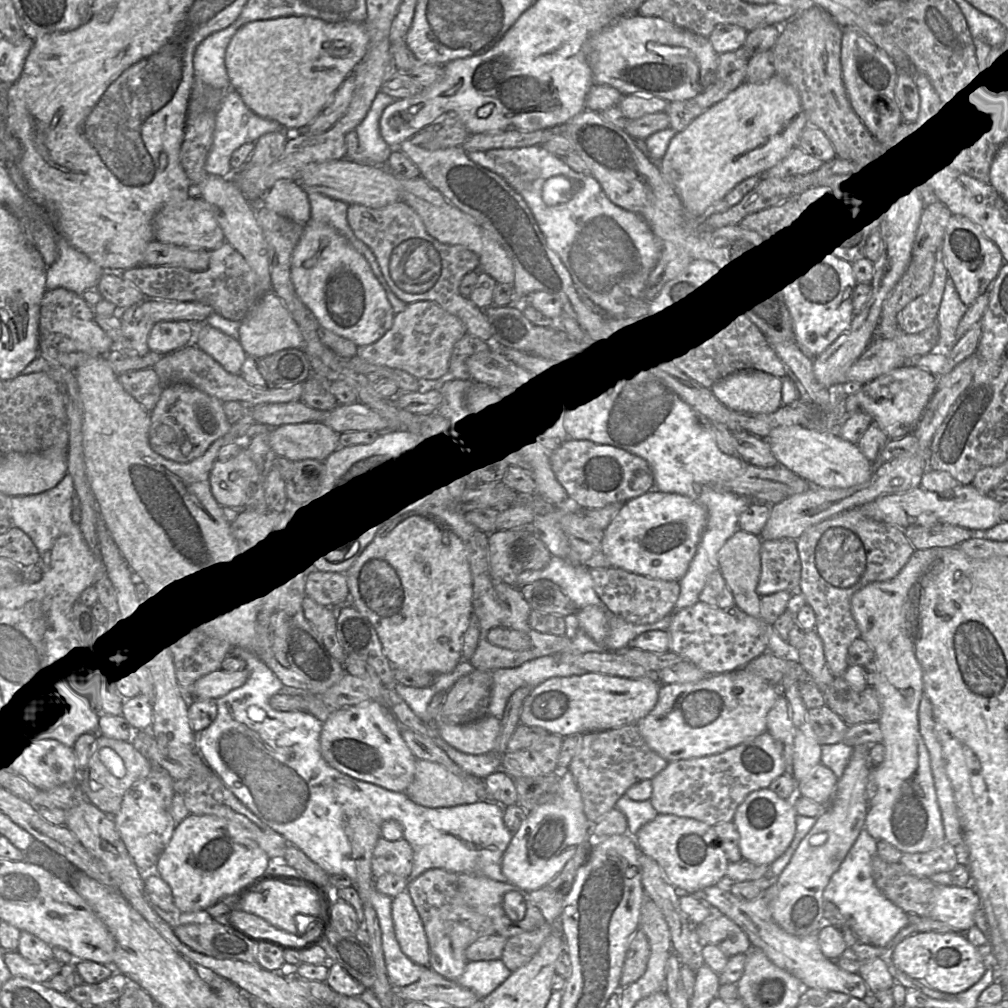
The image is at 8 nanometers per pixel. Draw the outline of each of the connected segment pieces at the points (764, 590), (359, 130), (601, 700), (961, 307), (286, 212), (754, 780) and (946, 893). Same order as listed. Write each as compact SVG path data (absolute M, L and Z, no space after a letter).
M794 539L761 540L760 575L756 586L760 597L783 590L797 592L800 574L801 563Z
M379 91L362 122L355 128L359 149L353 161L374 166L386 165L393 151L382 138L379 131L379 121L384 109L395 99Z
M595 672L553 677L534 687L523 701L520 724L541 727L562 738L636 725L656 706L661 685L651 678L630 679Z
M948 274L936 317L939 326L939 341L936 350L948 351L957 342L956 330L967 308Z
M278 180L262 199L262 206L303 226L310 221L308 195L296 180Z
M766 731L720 754L668 762L668 765L651 780L650 802L658 814L690 818L709 826L715 826L719 823L732 822L738 806L751 792L770 787L775 779L785 773L786 767L780 753L780 745Z
M935 885L929 917L948 924L957 933L966 933L975 925L980 898L974 889Z

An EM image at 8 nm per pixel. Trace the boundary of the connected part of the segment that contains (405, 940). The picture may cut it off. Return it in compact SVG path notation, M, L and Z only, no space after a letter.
M404 890L392 898L394 931L402 952L414 963L429 965L429 946L422 920L413 901Z

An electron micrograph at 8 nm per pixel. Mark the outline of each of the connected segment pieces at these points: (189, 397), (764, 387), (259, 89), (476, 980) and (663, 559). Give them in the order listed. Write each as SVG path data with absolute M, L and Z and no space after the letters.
M175 385L162 389L161 397L151 412L148 441L151 449L177 463L190 463L202 457L210 446L231 429L223 403L189 385Z
M760 370L736 371L715 382L711 390L715 397L734 412L768 414L775 412L781 405L782 380Z
M310 16L251 21L233 35L225 51L230 87L256 115L278 122L283 129L302 132L329 102L334 92L366 54L369 35L364 22L326 22Z
M501 959L468 961L456 982L473 991L480 999L492 993L510 974L511 971Z
M652 489L620 506L604 529L602 550L611 567L650 578L679 581L686 573L707 524L706 509L687 496Z

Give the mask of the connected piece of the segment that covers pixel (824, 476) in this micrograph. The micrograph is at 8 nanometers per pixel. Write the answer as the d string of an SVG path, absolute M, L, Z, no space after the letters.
M801 425L779 426L764 439L778 464L808 481L811 486L823 488L849 488L866 484L874 465L864 456L857 444L839 436L837 431L819 432Z

